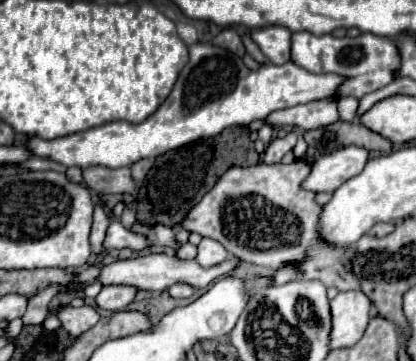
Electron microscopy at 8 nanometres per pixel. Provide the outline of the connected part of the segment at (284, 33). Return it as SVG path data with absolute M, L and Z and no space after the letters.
M265 26L251 30L253 42L261 48L261 52L267 56L271 64L285 64L289 60L289 48L291 48L291 32L283 26Z

